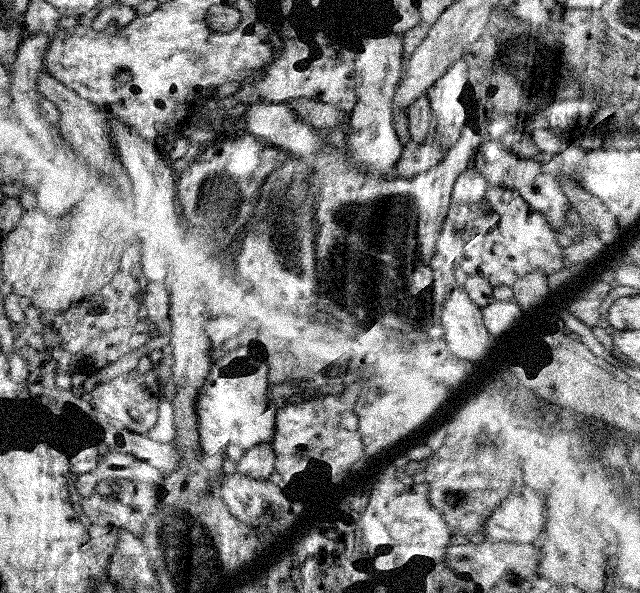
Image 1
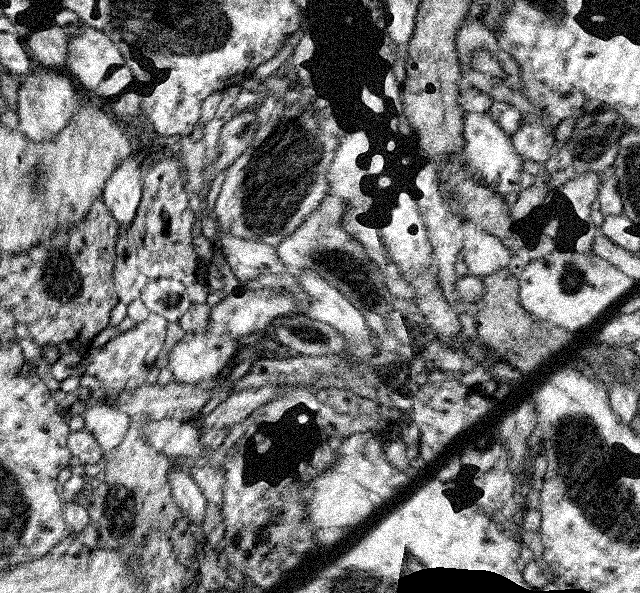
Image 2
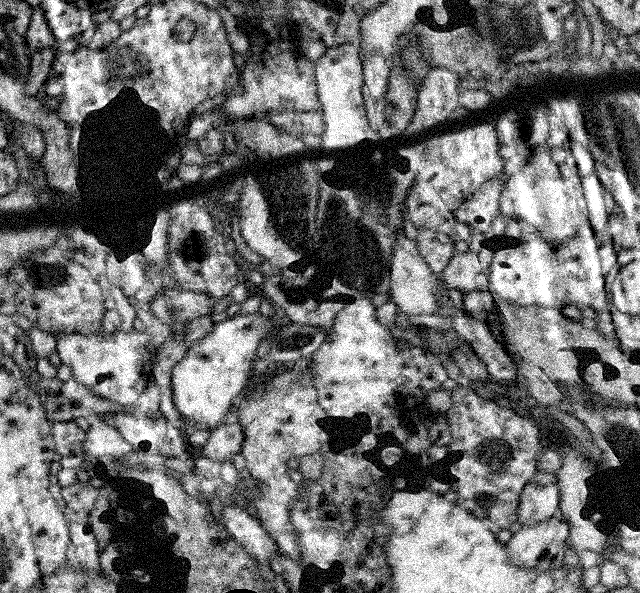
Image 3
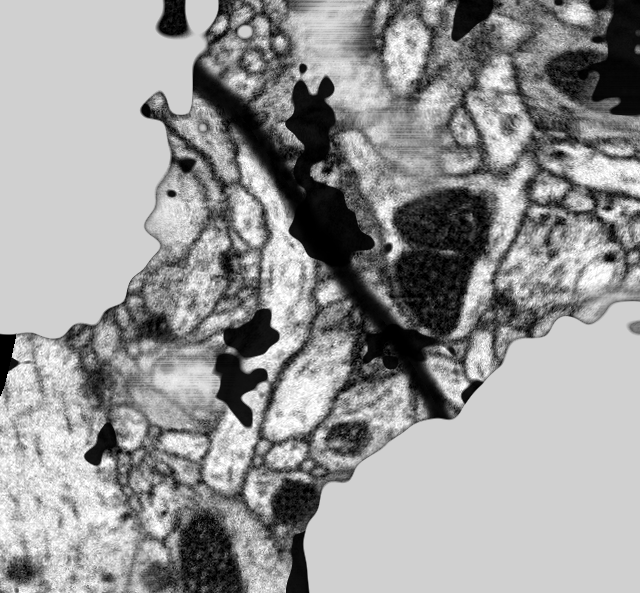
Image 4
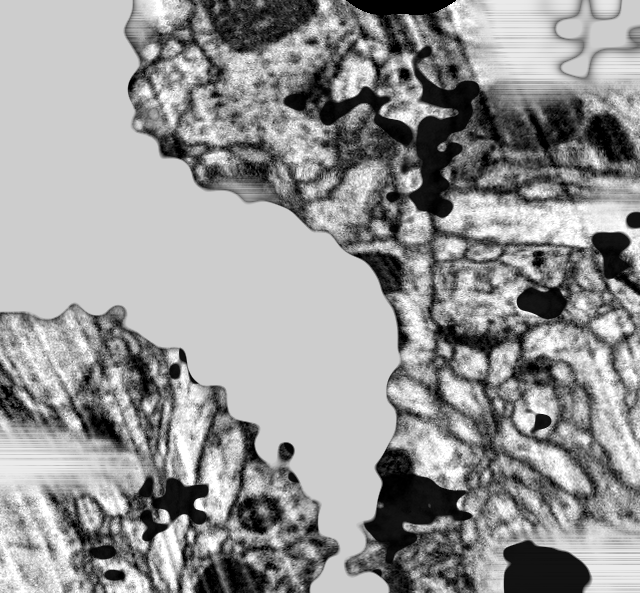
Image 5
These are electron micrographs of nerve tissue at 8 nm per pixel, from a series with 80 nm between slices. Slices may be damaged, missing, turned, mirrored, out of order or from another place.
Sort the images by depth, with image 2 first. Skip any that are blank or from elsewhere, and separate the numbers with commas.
2, 3, 1, 4, 5

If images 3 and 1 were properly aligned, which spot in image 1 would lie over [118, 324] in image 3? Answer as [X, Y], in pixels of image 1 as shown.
[137, 351]

